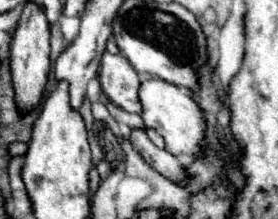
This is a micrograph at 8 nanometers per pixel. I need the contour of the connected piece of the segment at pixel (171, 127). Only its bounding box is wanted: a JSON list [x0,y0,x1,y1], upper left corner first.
[140,80,206,158]

